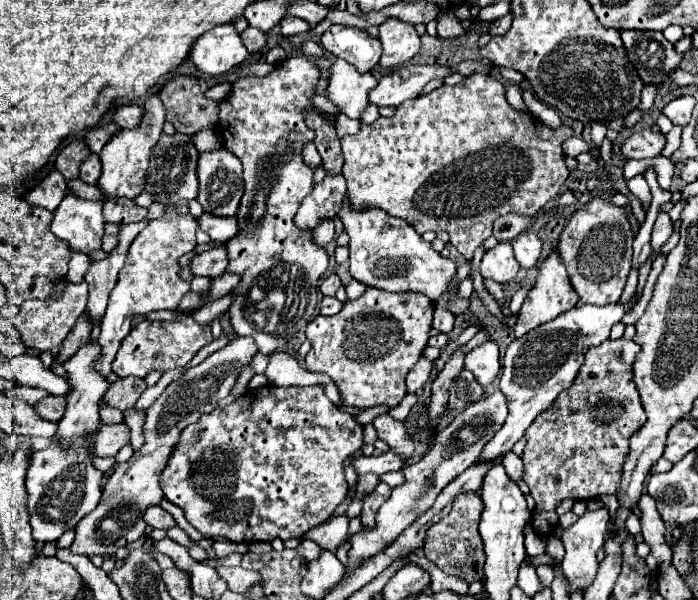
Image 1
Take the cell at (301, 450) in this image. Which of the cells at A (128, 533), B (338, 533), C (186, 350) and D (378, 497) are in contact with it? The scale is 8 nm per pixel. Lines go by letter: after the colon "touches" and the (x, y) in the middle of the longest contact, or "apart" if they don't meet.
A: touches (176, 444)
B: touches (317, 524)
C: apart
D: apart

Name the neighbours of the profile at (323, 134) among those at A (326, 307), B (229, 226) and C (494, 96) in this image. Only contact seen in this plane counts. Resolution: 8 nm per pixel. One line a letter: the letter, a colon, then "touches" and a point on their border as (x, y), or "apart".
A: apart
B: apart
C: touches (342, 154)

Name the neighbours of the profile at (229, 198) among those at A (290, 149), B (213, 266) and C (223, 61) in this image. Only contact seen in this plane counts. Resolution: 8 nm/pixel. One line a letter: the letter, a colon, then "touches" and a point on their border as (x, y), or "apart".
A: touches (242, 176)
B: apart
C: apart

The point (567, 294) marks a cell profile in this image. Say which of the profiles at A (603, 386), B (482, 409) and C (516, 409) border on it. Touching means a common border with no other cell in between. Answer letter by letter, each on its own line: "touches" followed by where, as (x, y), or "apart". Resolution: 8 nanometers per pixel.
A: apart
B: apart
C: touches (547, 321)

